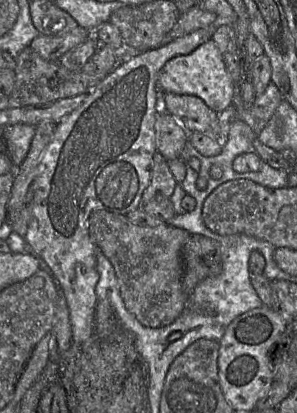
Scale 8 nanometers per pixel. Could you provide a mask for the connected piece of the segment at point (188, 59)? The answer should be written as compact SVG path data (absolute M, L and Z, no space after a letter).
M212 39L189 54L178 55L168 60L160 70L157 84L160 95L161 93L195 95L218 114L226 110L233 102L235 84L226 70L218 46Z

